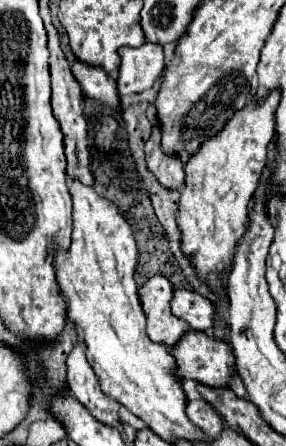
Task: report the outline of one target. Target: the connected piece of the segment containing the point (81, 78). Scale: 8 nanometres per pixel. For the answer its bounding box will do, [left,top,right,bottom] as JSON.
[73,61,121,109]

